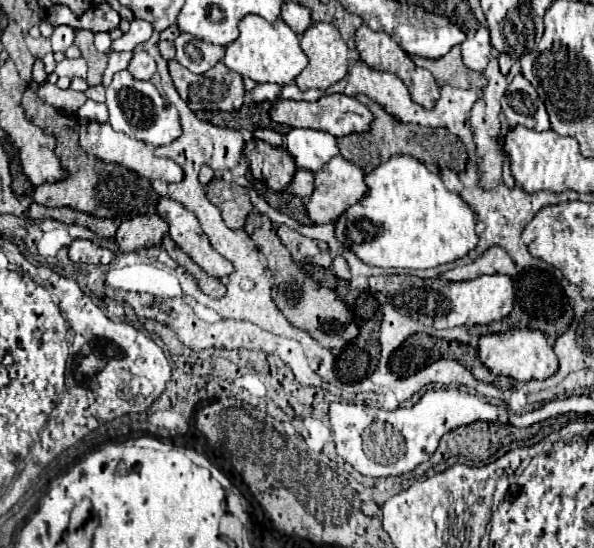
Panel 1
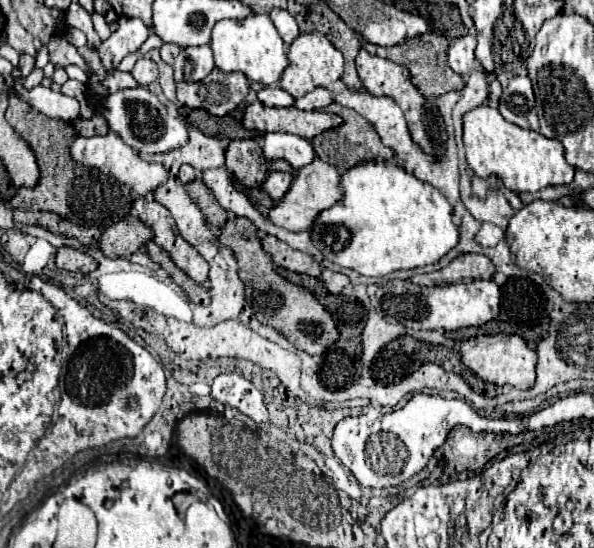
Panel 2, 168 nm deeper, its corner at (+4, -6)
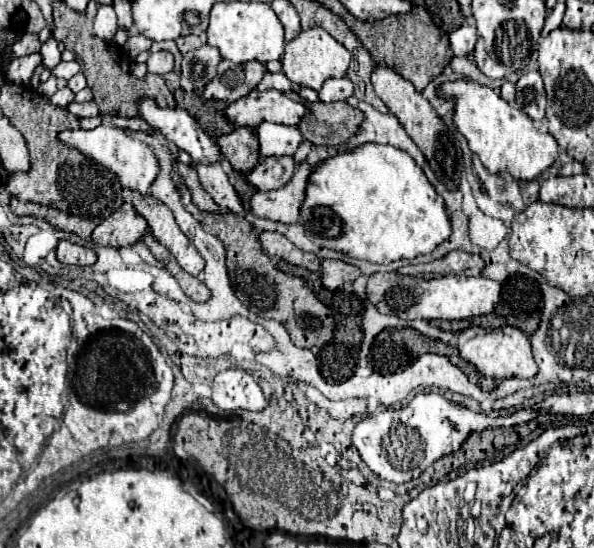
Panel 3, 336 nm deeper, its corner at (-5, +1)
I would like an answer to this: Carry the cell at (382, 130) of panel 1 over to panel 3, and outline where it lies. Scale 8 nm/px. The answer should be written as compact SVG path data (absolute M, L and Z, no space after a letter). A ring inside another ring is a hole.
M317 101L313 103L311 113L303 117L299 131L313 145L341 147L361 131L363 119L365 119L363 113L351 107L347 101L337 101L337 103ZM311 115L313 115L313 123L311 123Z

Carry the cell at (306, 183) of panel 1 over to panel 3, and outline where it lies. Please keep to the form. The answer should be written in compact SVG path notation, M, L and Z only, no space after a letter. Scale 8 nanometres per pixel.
M265 157L259 165L247 175L247 181L259 191L281 189L293 177L293 157Z

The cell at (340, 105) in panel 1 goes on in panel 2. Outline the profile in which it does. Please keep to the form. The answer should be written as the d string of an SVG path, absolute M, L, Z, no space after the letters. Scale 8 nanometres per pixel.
M260 100L244 106L242 126L258 132L290 132L300 138L312 140L324 130L336 128L342 118L328 112L304 112L294 106L290 108L270 108Z

